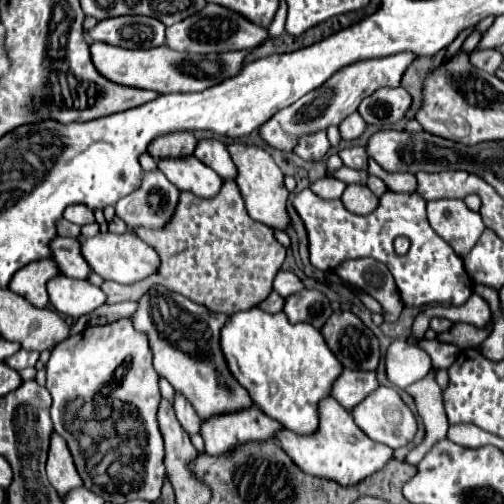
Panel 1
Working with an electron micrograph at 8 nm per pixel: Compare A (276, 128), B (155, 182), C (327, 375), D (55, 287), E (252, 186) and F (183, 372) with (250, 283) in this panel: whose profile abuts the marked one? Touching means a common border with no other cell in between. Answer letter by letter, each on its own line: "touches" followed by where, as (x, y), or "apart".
A: apart
B: touches (163, 224)
C: touches (244, 310)
D: touches (104, 294)
E: touches (245, 208)
F: touches (184, 296)

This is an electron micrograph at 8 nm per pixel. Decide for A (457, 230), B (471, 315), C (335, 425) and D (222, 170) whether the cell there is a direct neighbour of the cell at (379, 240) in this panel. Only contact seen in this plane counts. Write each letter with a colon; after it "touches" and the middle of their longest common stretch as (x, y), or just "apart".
A: touches (438, 235)
B: touches (465, 300)
C: apart
D: apart

